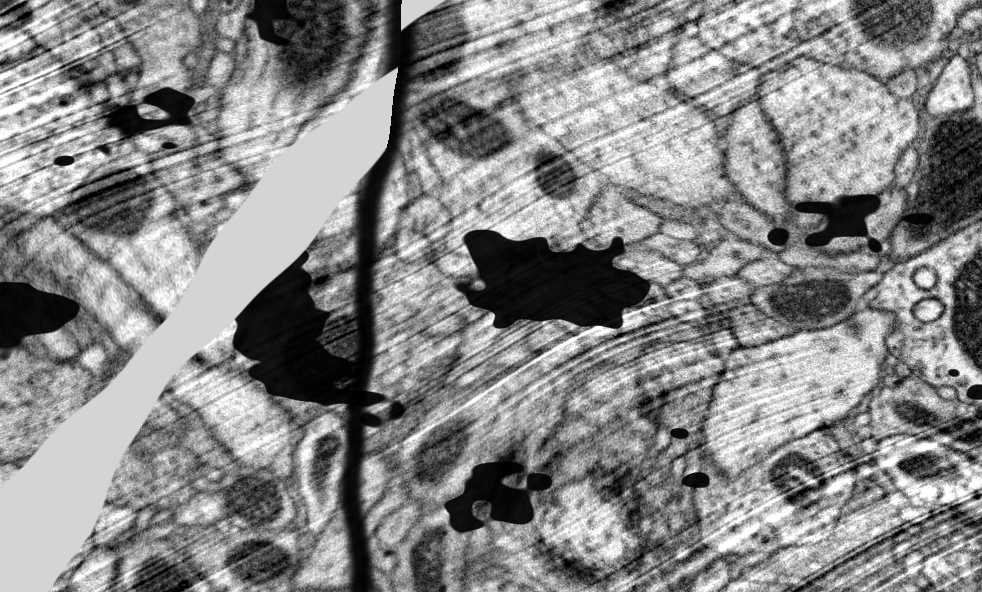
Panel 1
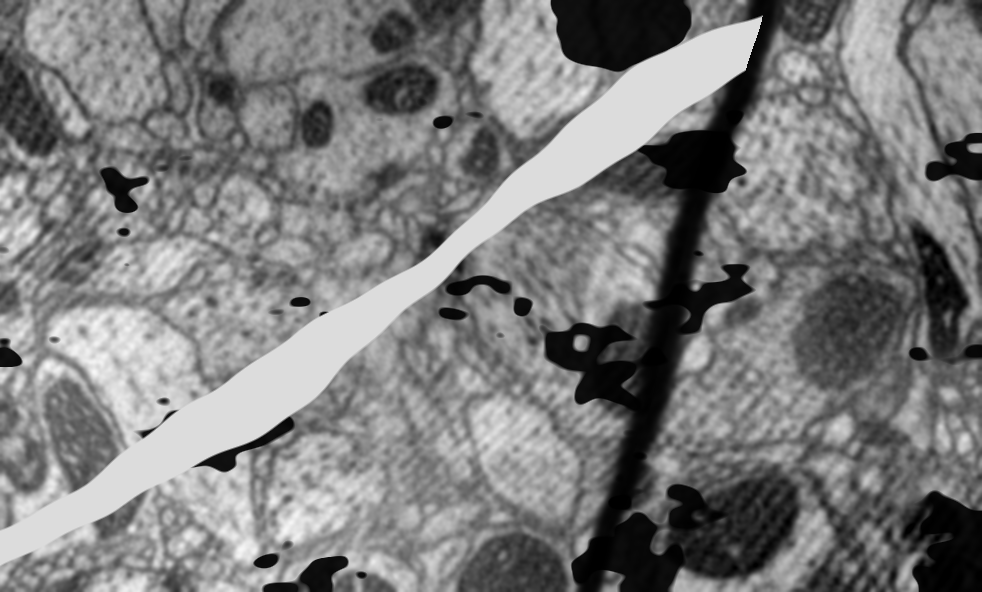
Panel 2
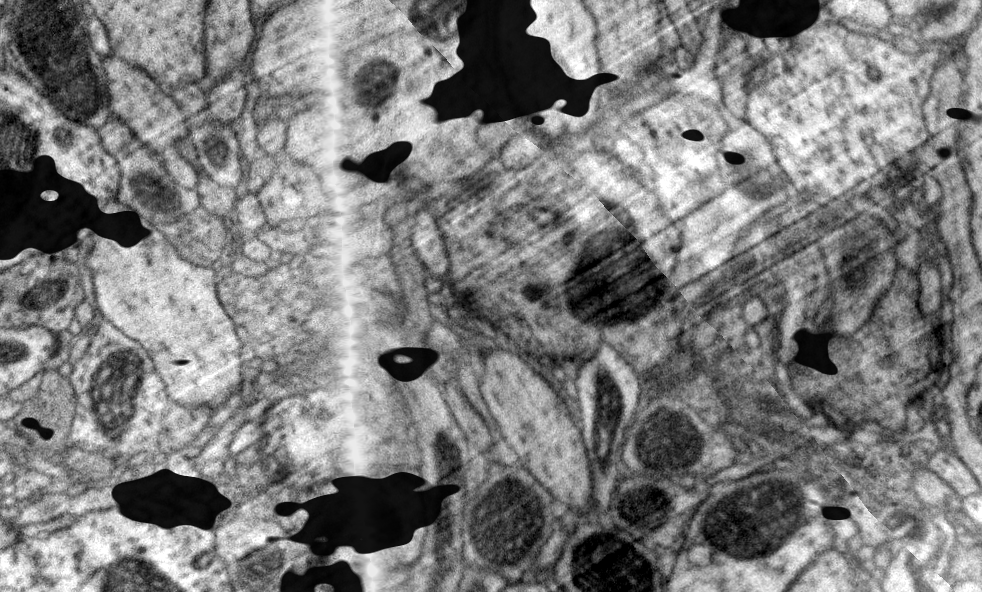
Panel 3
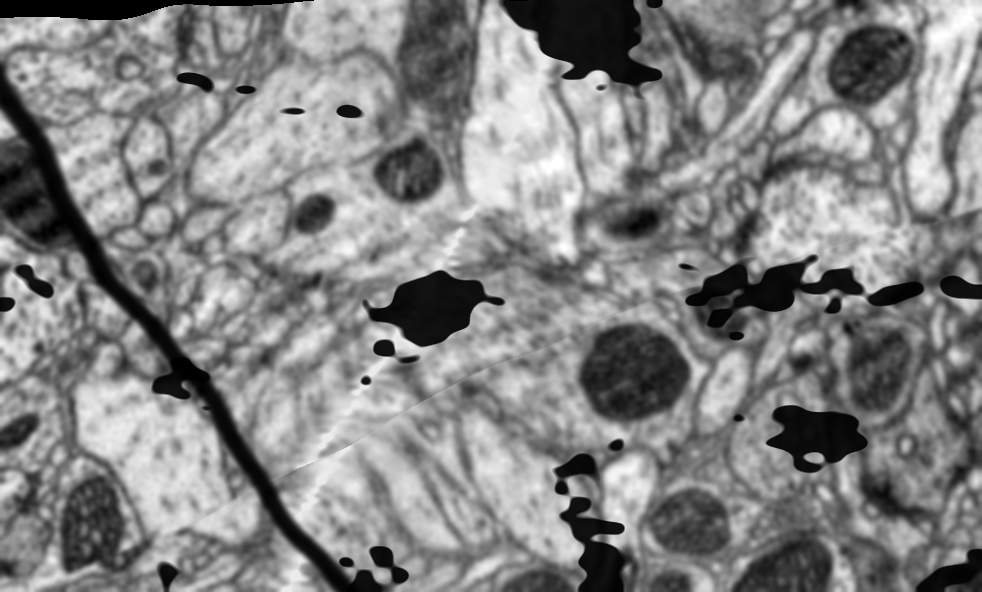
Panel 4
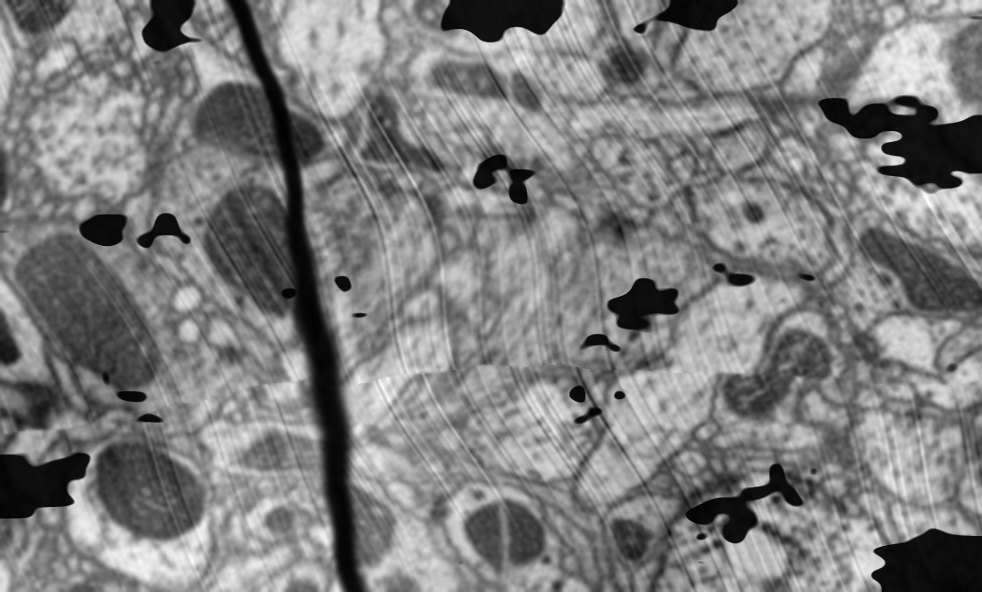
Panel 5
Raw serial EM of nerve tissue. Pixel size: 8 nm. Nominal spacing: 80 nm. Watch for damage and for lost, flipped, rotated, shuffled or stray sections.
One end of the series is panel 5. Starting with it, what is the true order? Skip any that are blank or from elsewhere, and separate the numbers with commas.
5, 2, 4, 3, 1

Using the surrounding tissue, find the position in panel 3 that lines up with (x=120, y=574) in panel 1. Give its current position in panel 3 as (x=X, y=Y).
(x=798, y=523)

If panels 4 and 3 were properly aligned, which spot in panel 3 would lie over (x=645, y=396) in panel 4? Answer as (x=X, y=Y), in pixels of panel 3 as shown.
(x=620, y=312)

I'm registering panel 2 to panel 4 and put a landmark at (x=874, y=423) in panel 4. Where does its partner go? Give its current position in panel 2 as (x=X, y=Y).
(x=844, y=379)

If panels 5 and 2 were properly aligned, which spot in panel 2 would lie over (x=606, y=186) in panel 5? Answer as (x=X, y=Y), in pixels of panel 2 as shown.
(x=274, y=242)

